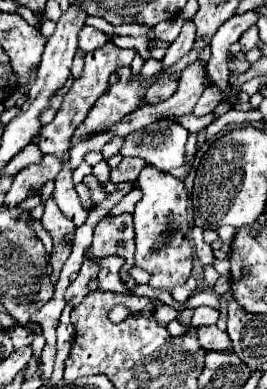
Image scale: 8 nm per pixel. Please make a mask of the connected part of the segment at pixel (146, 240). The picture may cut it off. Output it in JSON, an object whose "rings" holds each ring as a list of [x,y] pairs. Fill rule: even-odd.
{"rings":[[[146,165],[136,179],[138,188],[144,193],[142,201],[134,211],[136,229],[136,267],[146,269],[152,279],[150,285],[156,289],[174,289],[186,283],[192,272],[192,246],[188,239],[188,195],[182,181],[172,175],[164,175],[152,165]]]}

